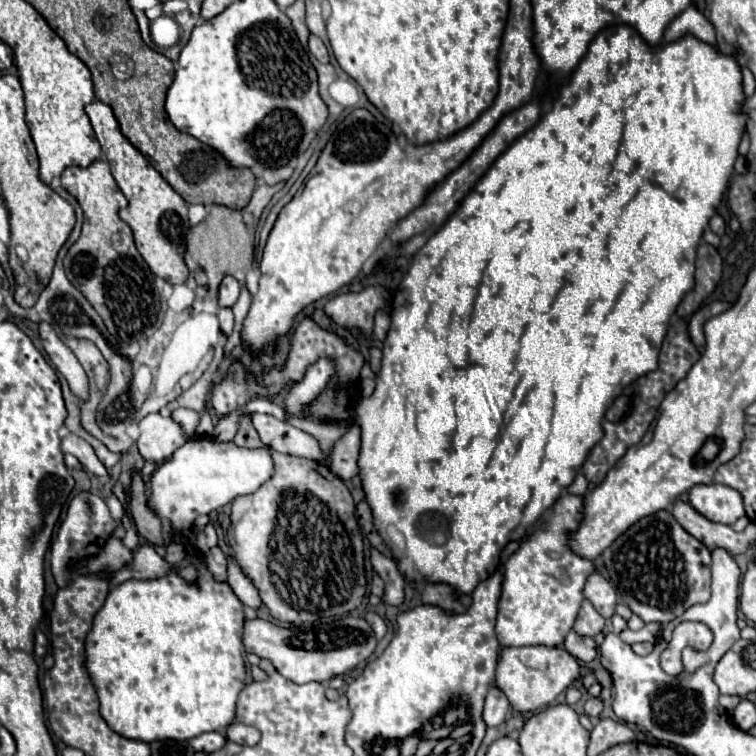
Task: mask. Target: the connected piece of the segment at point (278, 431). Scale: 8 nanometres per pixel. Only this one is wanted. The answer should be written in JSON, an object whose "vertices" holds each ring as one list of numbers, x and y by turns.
{"vertices":[[252,414,252,422,260,434,260,440,276,452,304,456,318,462,328,458,328,454,322,450,320,442,312,434,302,432,282,420,276,420,270,414]]}

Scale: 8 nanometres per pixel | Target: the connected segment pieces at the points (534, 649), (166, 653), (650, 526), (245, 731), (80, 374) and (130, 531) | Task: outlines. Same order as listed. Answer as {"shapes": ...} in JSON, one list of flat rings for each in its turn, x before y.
{"shapes":[[[526,646,526,648,504,648,498,658,496,686,504,690,514,710,528,714,532,710,548,706,560,692,564,692,580,676,578,660,564,648,550,646]],[[174,540,166,546,166,562,176,566,184,560,190,560,194,564,194,568,198,568,198,578,196,582,188,582,182,580,182,576,176,570,170,570,166,576,162,578,154,578,154,580,128,580,118,584,116,588,110,590,104,606,98,610,98,614,94,616,94,624,92,630,86,636,86,670,90,674,90,680,98,692,98,700,100,700,100,714,102,718,110,724,110,728,114,728,118,734,126,736,126,738,134,738,134,740,142,740,142,742,152,742,152,740,190,740,202,732,212,732,218,728,226,728,232,720,234,720,234,710,236,710,236,700,238,694,242,692,242,688,246,686,246,678,248,678,248,668,244,664,242,658,242,624,246,620,244,616,244,604,240,602,240,598,234,594,234,590,226,584,226,582,218,582,214,578,214,574,208,570,206,562,202,560,202,556,188,548,188,544,184,544,182,540]],[[668,510,632,524,602,552,602,558,622,600,646,624,668,624,690,606,710,600,710,550,690,536]],[[232,722,228,726,228,740,236,742,236,744,242,744,242,746,254,746,260,740,260,732,254,726]],[[38,322,38,334,40,334,46,354,50,356,50,362,68,380,72,394,76,394,82,400,88,398,88,378,80,362,72,354,72,350,66,344,62,344,62,340,56,336,56,332,46,322]],[[125,514,122,519,125,528,124,546,126,548,136,548,138,546,138,532,135,530,131,519]]]}

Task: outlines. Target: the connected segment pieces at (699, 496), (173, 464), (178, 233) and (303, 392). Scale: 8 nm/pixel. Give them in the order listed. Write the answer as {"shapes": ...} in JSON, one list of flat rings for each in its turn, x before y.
{"shapes":[[[698,484,690,490,688,502,708,520,732,526,744,516,742,494,724,484]],[[190,438,182,448,160,464,148,482,148,508,170,522,172,530,182,532,194,526,198,516,222,508,236,496,252,494,272,476,270,448,238,448,232,442,216,442,212,438]],[[94,100,86,106,86,114,110,164,112,176,128,200,128,208,120,210,120,218,132,228,138,252,156,276,164,278,170,284,184,284,188,278,188,266,184,262,186,234,190,230,188,204,172,190,172,186,160,176,160,172,122,136,110,106]],[[318,360,316,364,312,364,302,382,294,384,290,388,290,394,286,398,286,404,288,404,288,414,300,414,302,408,306,408,326,386,326,382,332,378,334,374,334,362,332,360]]]}

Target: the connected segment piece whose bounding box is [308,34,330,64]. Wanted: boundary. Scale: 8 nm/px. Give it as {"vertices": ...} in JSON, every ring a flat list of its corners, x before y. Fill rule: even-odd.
{"vertices":[[310,34,310,38,308,38,308,48,310,48,310,52,316,56,316,60,318,60,318,62,326,64,326,62,330,60,330,56,328,56,328,50,326,50,324,42,322,42,318,36]]}

